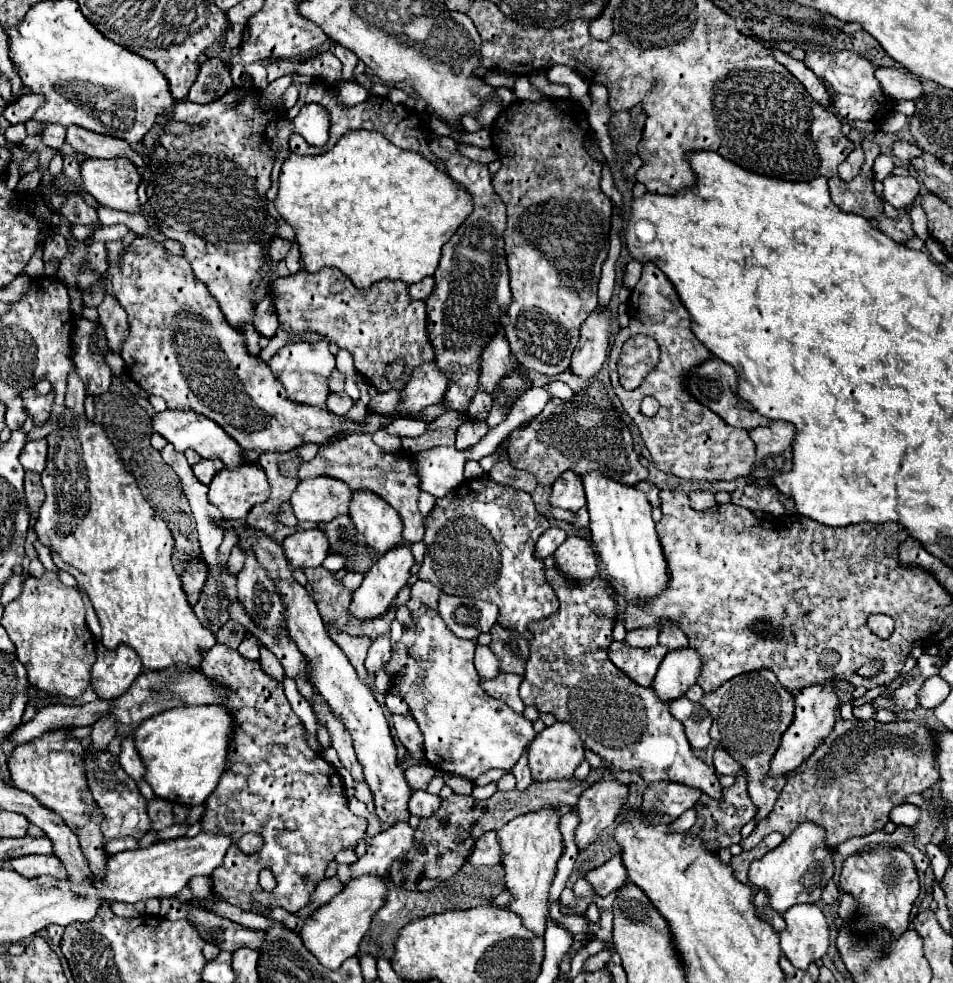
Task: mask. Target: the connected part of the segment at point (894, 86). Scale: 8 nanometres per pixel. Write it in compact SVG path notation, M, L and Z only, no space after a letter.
M880 67L876 69L876 77L884 89L886 95L890 95L892 99L910 99L916 101L924 95L924 87L922 83L898 69L888 69L888 67Z

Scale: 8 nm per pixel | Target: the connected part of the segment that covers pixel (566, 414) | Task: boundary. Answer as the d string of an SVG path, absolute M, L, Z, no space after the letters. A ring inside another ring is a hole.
M594 379L590 387L580 389L574 393L570 401L552 397L540 415L536 415L532 421L522 425L520 429L514 429L508 437L510 445L506 447L508 459L516 469L526 469L538 477L540 485L552 485L564 471L572 469L576 475L584 475L590 471L600 471L602 475L622 483L622 485L636 485L640 481L646 481L648 471L640 463L640 453L636 453L632 443L632 433L628 425L622 421L618 411L612 405L612 399L606 391L606 385L600 379Z

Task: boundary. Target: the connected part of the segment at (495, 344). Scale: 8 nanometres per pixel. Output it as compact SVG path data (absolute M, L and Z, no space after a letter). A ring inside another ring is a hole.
M500 329L500 333L496 333L496 337L492 339L492 345L488 345L488 349L484 349L484 357L482 357L482 373L480 373L480 389L488 391L488 393L496 393L496 385L498 381L512 373L516 367L520 367L516 363L516 359L512 357L510 349L508 349L508 341L504 339L504 333Z

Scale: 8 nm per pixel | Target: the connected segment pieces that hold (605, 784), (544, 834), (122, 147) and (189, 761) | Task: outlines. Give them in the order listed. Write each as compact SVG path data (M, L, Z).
M604 773L600 781L580 795L576 805L576 811L580 813L580 825L576 829L578 849L586 849L604 827L614 823L628 799L628 789L630 785L616 781L612 773Z
M538 809L532 813L518 815L508 825L498 831L502 845L502 865L506 869L506 889L514 893L514 901L508 905L518 913L528 929L534 933L544 933L548 917L548 885L556 873L556 861L562 855L562 833L560 833L560 811Z
M68 127L66 131L66 143L70 143L76 151L88 155L88 157L98 157L98 159L114 159L114 157L126 157L132 163L136 163L136 167L142 171L146 165L146 159L132 151L128 141L122 141L118 137L112 135L100 135L82 127Z
M222 705L174 707L152 715L134 733L136 749L146 765L146 781L158 797L182 805L202 805L226 771L226 757L238 725Z

